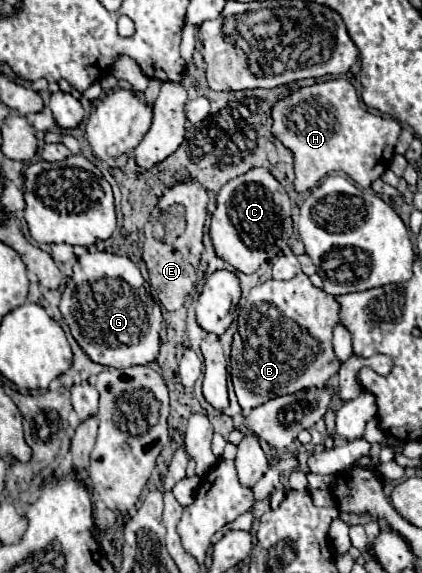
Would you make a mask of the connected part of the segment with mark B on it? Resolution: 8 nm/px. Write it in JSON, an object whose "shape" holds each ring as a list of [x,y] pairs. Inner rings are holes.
{"shape":[[[303,272],[289,282],[267,280],[261,286],[255,286],[239,308],[237,328],[241,346],[235,344],[231,350],[231,380],[243,412],[247,414],[251,408],[277,396],[309,388],[321,390],[339,370],[331,344],[337,320],[339,304],[335,302],[335,296],[327,294],[323,288],[315,288]],[[263,320],[265,338],[269,342],[267,348],[263,348]]]}

